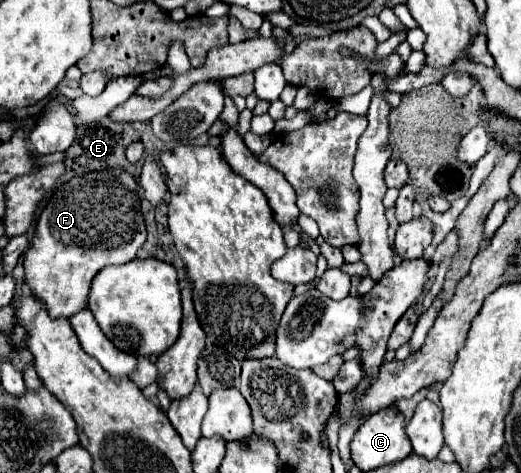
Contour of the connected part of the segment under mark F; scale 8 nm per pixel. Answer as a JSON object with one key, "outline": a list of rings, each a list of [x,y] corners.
{"outline":[[[88,172],[74,178],[60,188],[48,200],[42,210],[30,248],[24,254],[26,286],[34,298],[42,300],[52,318],[70,318],[88,308],[88,294],[94,276],[108,264],[126,264],[136,258],[136,252],[146,242],[146,226],[140,214],[140,188],[136,180],[124,172]]]}

